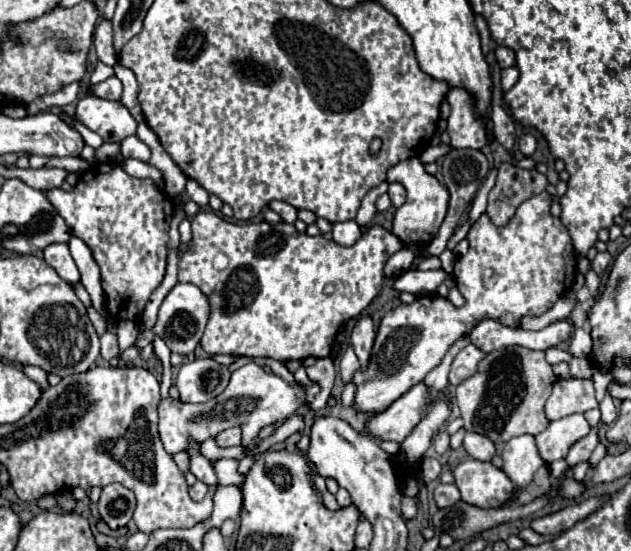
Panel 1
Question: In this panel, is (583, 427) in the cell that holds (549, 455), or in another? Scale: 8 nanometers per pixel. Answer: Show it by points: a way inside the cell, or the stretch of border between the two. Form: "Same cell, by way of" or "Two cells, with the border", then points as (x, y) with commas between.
Same cell, by way of (564, 438)

